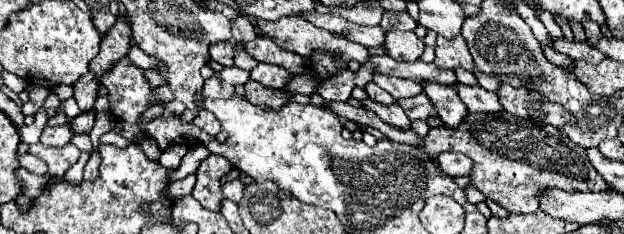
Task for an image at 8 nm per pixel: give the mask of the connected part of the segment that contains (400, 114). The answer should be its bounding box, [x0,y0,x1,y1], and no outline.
[364,98,410,130]

